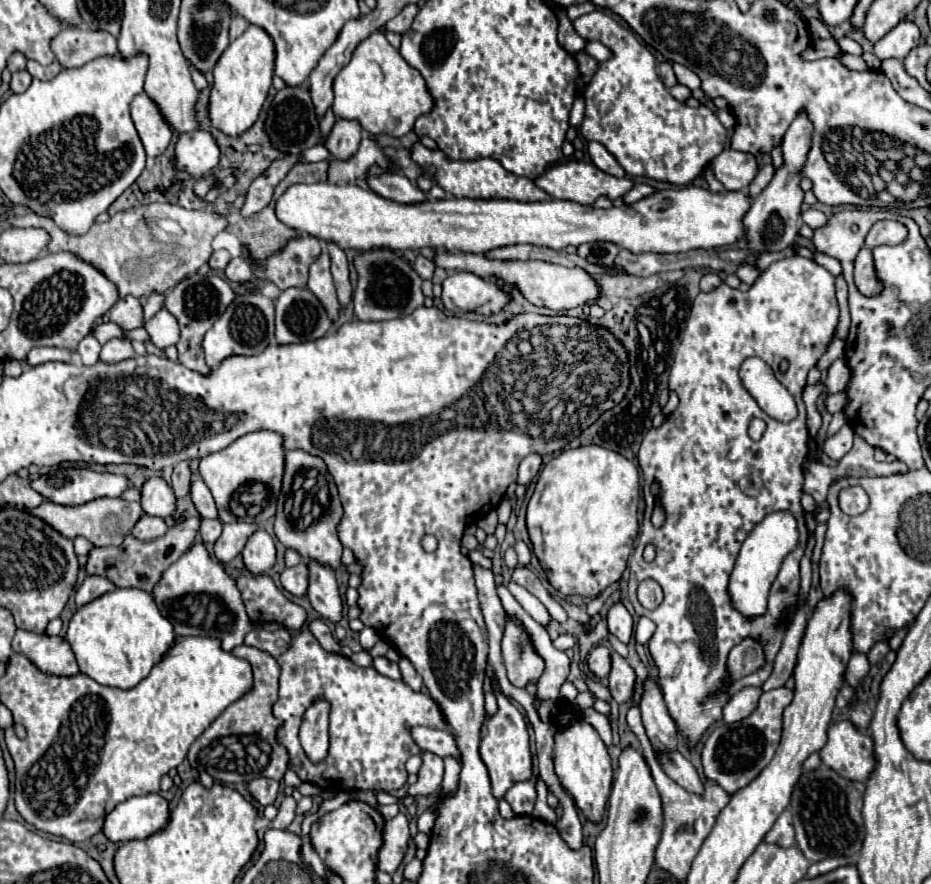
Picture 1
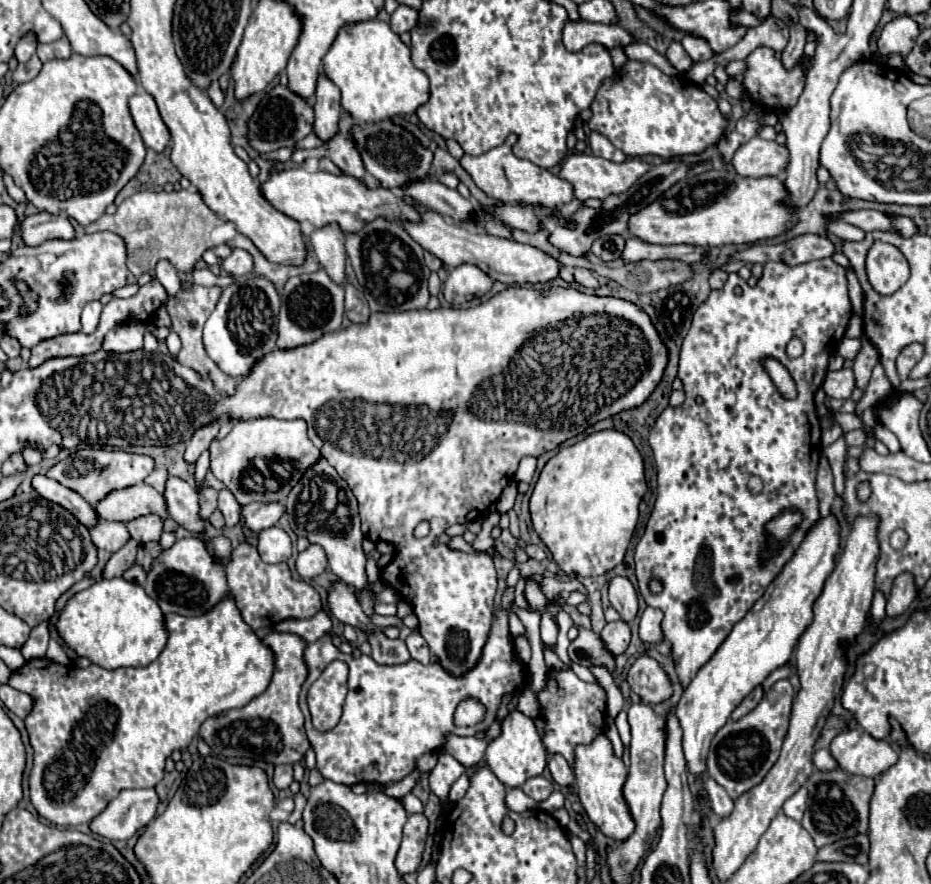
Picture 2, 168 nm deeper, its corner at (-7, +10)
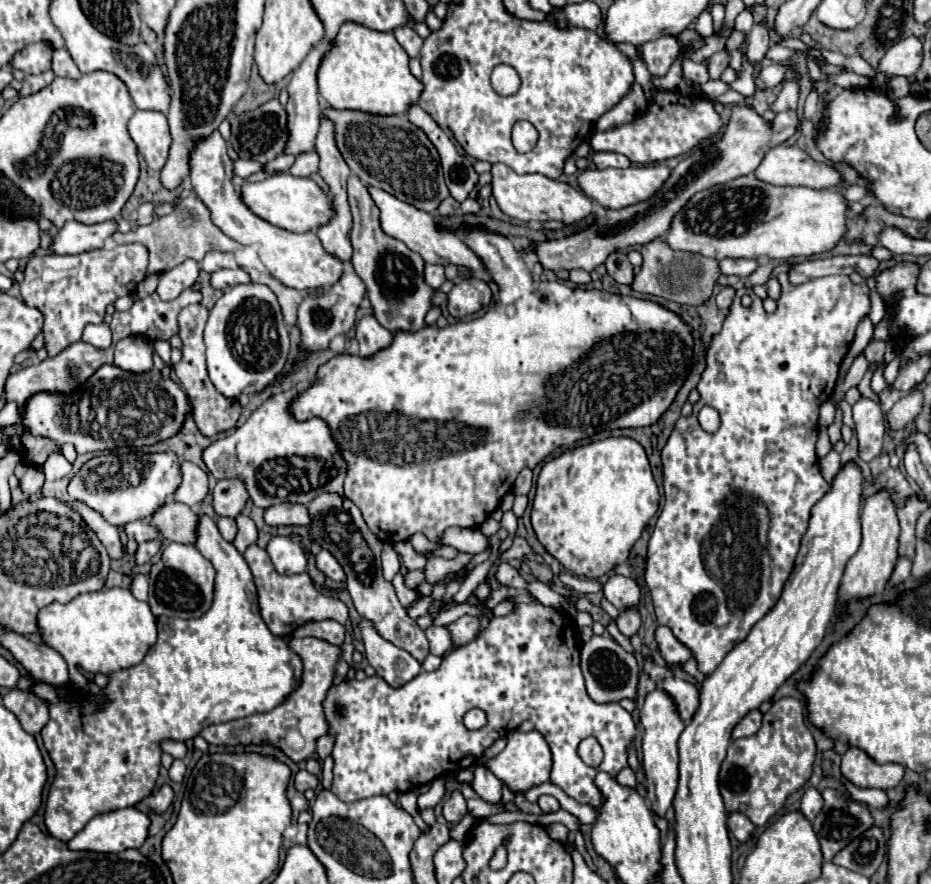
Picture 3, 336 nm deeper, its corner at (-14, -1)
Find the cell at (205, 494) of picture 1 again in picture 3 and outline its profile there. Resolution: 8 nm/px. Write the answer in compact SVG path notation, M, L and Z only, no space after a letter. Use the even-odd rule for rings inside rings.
M242 514L236 518L236 522L238 522L238 534L236 534L234 546L240 554L244 554L244 550L258 540L258 528L248 516L242 516Z

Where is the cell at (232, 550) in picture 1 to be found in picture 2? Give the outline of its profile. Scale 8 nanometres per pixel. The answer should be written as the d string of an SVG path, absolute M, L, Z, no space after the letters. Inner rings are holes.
M249 503L241 509L241 525L253 533L259 533L273 527L283 513L285 507L279 503Z

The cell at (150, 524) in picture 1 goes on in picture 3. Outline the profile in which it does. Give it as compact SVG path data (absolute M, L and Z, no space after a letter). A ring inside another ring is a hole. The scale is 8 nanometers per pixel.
M136 520L136 522L128 522L124 526L128 538L134 538L138 544L140 542L146 542L148 538L158 538L158 528L152 526L150 522L146 520Z

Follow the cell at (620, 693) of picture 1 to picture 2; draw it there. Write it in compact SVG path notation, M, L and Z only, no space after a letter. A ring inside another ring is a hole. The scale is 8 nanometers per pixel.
M641 655L627 671L627 683L645 703L661 703L671 695L671 681L655 659Z

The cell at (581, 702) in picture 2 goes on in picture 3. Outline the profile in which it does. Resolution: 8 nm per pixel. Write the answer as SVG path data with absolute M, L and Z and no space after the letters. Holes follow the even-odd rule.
M534 600L528 604L516 604L508 616L492 618L472 642L452 648L436 672L420 672L414 680L400 688L388 686L380 676L332 686L328 698L324 700L324 712L330 724L328 734L336 736L332 750L332 792L342 802L356 802L370 796L388 796L390 792L410 792L416 786L430 784L440 776L456 774L462 768L474 766L488 746L506 736L510 730L518 728L520 722L530 720L536 730L544 734L554 756L550 782L560 786L578 804L600 808L604 796L594 784L594 776L600 770L616 776L622 768L628 766L628 748L634 744L636 724L620 704L596 704L588 698L580 672L580 648L582 640L578 636L574 618L558 608L544 606ZM472 708L482 708L486 714L488 722L480 730L468 730L462 722L464 714ZM588 736L594 736L604 750L600 768L586 766L578 756L578 744Z

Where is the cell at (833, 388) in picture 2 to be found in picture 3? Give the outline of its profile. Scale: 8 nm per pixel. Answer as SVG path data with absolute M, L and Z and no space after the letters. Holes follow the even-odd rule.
M862 398L852 406L852 417L856 422L856 436L860 442L860 458L870 462L882 452L884 444L884 414L876 402Z

